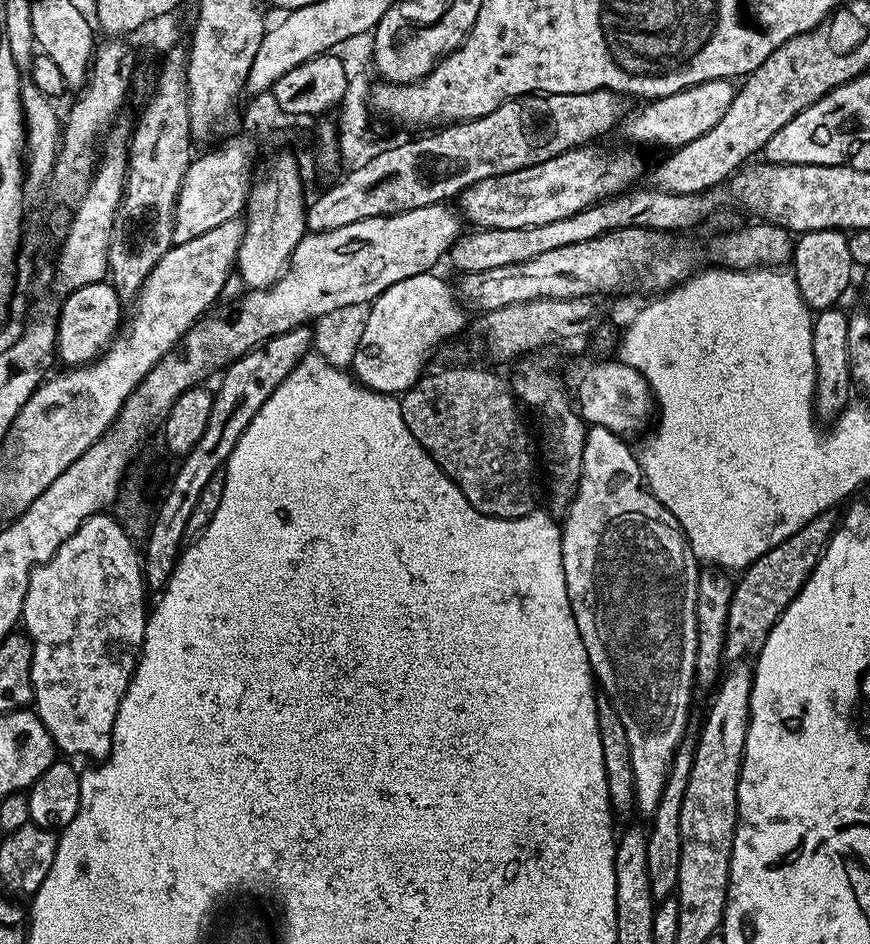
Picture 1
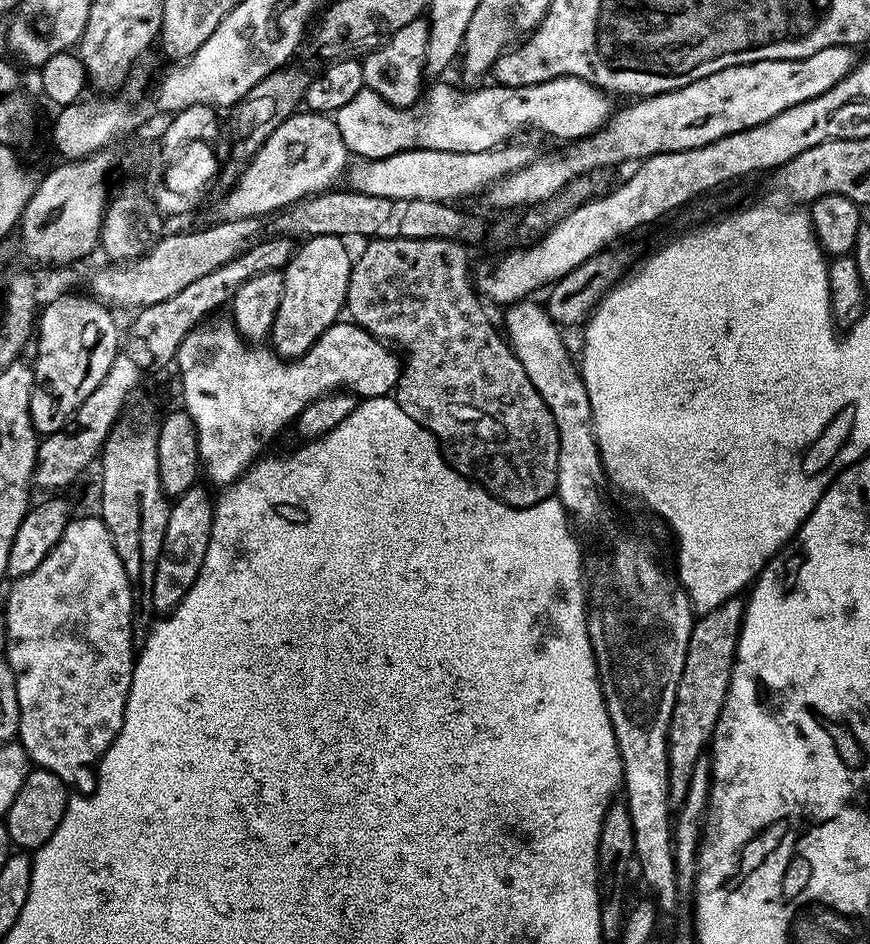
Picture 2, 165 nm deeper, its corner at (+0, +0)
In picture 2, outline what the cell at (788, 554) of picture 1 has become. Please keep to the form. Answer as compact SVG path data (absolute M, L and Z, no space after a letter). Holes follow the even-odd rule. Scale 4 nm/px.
M743 599L727 600L722 606L703 613L692 625L686 662L676 683L676 701L668 727L668 800L673 806L683 804L690 790L690 778L694 778L694 766L705 755L726 702L736 643L744 621L744 606Z

